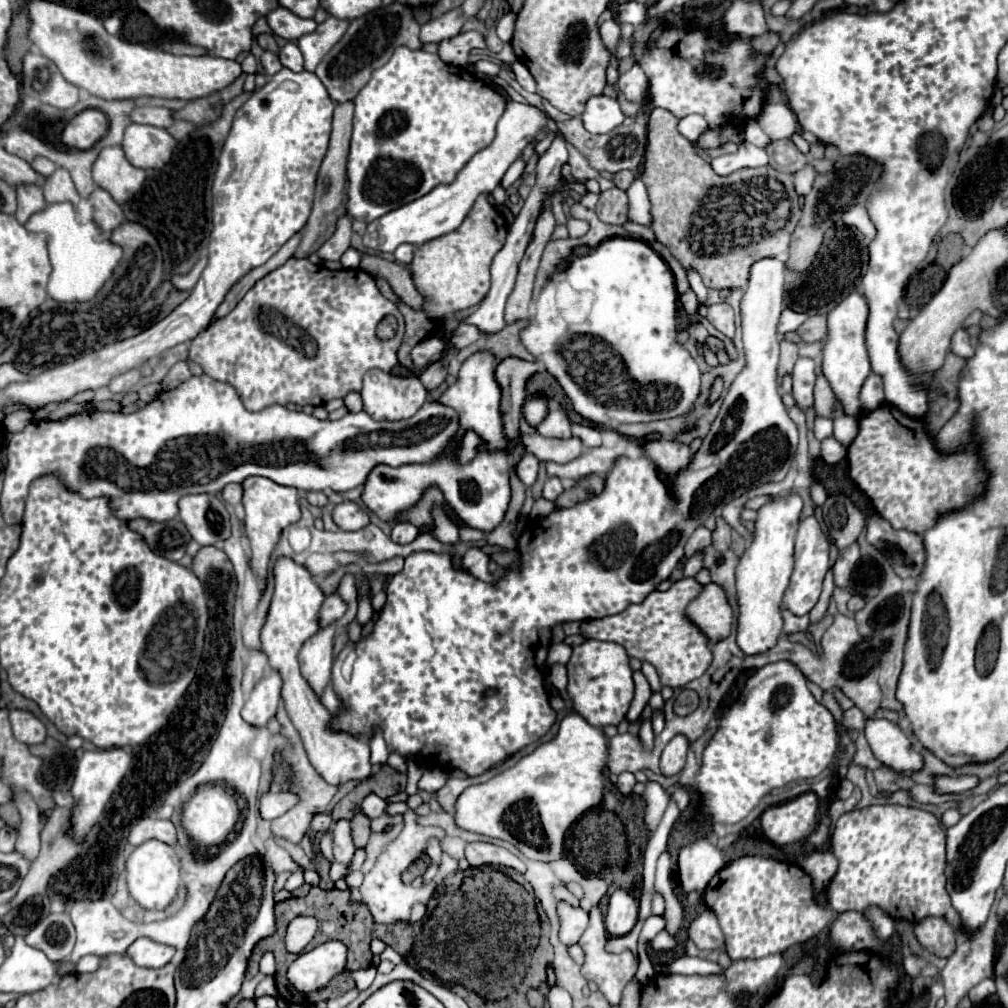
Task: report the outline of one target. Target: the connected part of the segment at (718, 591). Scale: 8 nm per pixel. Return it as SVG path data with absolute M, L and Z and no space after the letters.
M711 582L687 606L687 616L695 622L711 644L729 636L733 626L733 608L729 606L723 586Z

